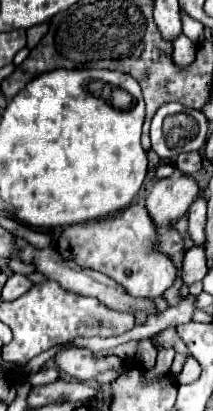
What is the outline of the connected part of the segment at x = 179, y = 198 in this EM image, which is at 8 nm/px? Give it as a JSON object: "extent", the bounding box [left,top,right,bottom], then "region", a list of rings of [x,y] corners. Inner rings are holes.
{"extent":[146,174,196,226],"region":[[[176,174],[154,182],[154,188],[146,198],[146,210],[158,226],[164,226],[184,216],[196,198],[196,180],[188,174]]]}

